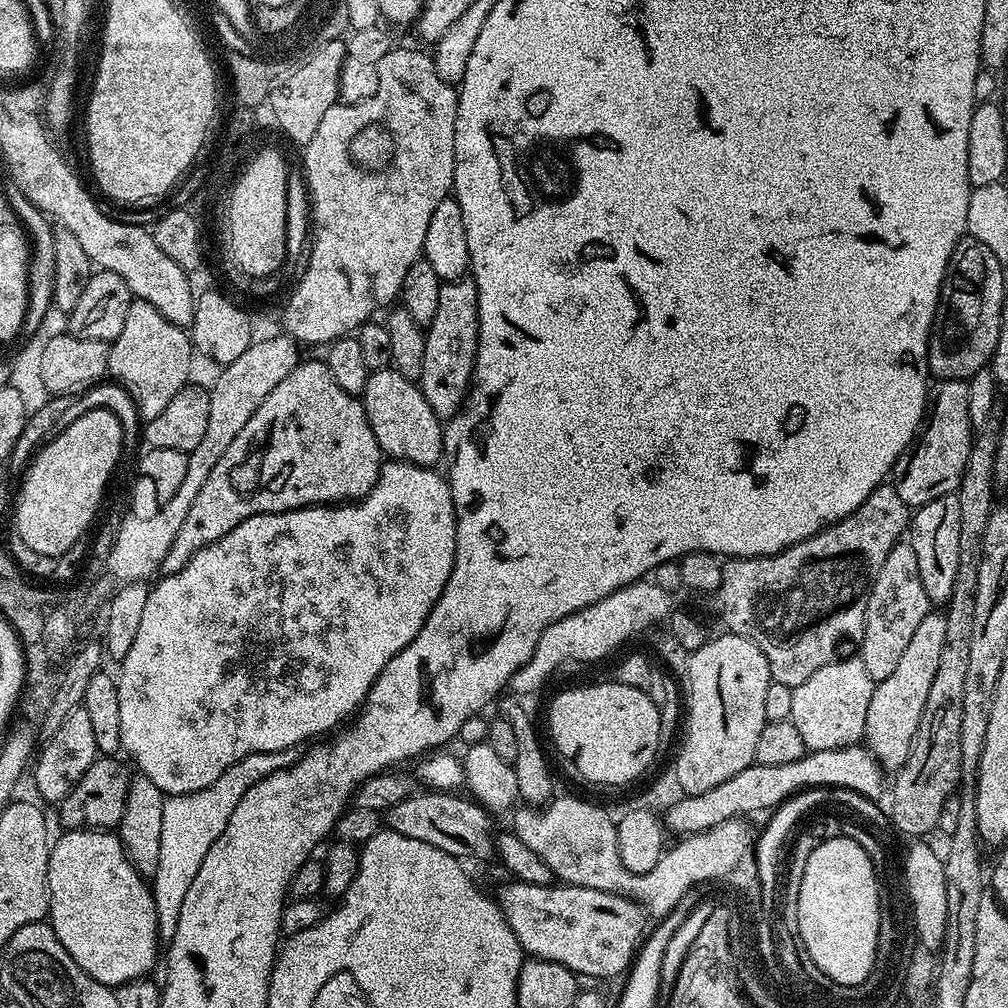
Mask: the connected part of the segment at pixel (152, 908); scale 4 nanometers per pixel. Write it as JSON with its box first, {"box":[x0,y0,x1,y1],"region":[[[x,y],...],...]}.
{"box":[47,828,162,986],"region":[[[73,828],[71,830],[61,831],[61,836],[55,837],[54,843],[51,845],[48,853],[48,914],[47,919],[50,921],[54,934],[58,934],[58,942],[62,942],[62,946],[66,946],[66,950],[70,954],[70,958],[74,958],[74,962],[78,962],[78,966],[82,970],[86,970],[86,974],[90,974],[90,978],[94,978],[98,982],[109,986],[119,986],[130,982],[131,980],[143,980],[149,975],[148,972],[156,964],[156,955],[161,955],[162,944],[160,948],[160,939],[162,933],[158,926],[158,914],[152,890],[149,881],[141,876],[138,869],[132,865],[130,858],[126,854],[124,844],[119,835],[112,830],[101,830],[99,828]]]}

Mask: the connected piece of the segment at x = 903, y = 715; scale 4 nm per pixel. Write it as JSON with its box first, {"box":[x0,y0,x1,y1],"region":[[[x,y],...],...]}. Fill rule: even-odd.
{"box":[863,610,946,774],"region":[[[932,610],[926,618],[922,618],[914,638],[906,645],[902,659],[890,678],[879,681],[873,687],[870,698],[870,710],[866,710],[866,726],[864,727],[863,743],[873,758],[879,762],[885,773],[895,774],[906,762],[910,754],[910,746],[914,742],[914,734],[918,730],[918,722],[922,718],[922,710],[926,707],[926,694],[930,694],[930,685],[934,682],[934,673],[938,670],[938,661],[942,654],[942,645],[946,643],[946,615]]]}

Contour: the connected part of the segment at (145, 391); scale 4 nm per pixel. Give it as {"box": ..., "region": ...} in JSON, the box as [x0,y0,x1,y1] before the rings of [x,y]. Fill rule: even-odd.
{"box":[108,299,194,421],"region":[[[133,299],[122,334],[111,341],[108,349],[108,376],[131,396],[141,421],[155,418],[167,406],[170,398],[189,383],[194,345],[183,327],[167,321],[144,300]]]}

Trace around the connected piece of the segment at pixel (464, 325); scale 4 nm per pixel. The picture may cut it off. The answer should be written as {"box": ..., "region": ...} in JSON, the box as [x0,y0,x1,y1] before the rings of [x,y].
{"box":[418,278,479,422],"region":[[[461,278],[441,283],[438,311],[426,325],[424,334],[426,354],[422,354],[422,374],[418,383],[426,402],[430,402],[430,410],[434,410],[434,414],[442,422],[457,416],[468,398],[476,371],[479,325],[478,290],[475,280]]]}

